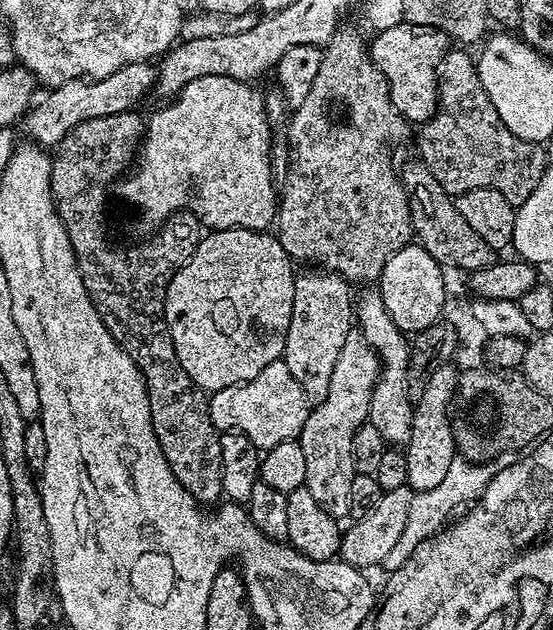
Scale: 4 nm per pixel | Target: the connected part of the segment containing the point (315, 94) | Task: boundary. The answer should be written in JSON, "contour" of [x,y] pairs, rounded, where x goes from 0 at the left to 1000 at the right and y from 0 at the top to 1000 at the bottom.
{"contour":[[[615,41],[602,60],[593,65],[591,73],[584,76],[580,110],[575,113],[571,125],[566,127],[566,141],[559,141],[559,154],[552,154],[552,160],[544,160],[544,167],[532,171],[528,183],[533,184],[528,186],[526,198],[519,205],[521,217],[515,222],[517,232],[523,235],[523,257],[515,279],[519,292],[514,297],[510,292],[508,314],[501,322],[501,362],[505,360],[501,378],[505,387],[515,395],[515,402],[526,406],[528,413],[541,416],[542,411],[544,416],[555,417],[548,421],[568,421],[588,430],[602,430],[637,452],[647,452],[647,449],[671,452],[689,440],[689,433],[696,427],[696,414],[703,414],[703,408],[711,408],[711,402],[718,402],[718,395],[734,392],[747,379],[736,308],[729,298],[723,273],[707,260],[707,232],[734,217],[740,197],[709,170],[700,130],[671,94],[671,83],[660,62],[656,68],[655,59],[638,44],[627,41]]]}

